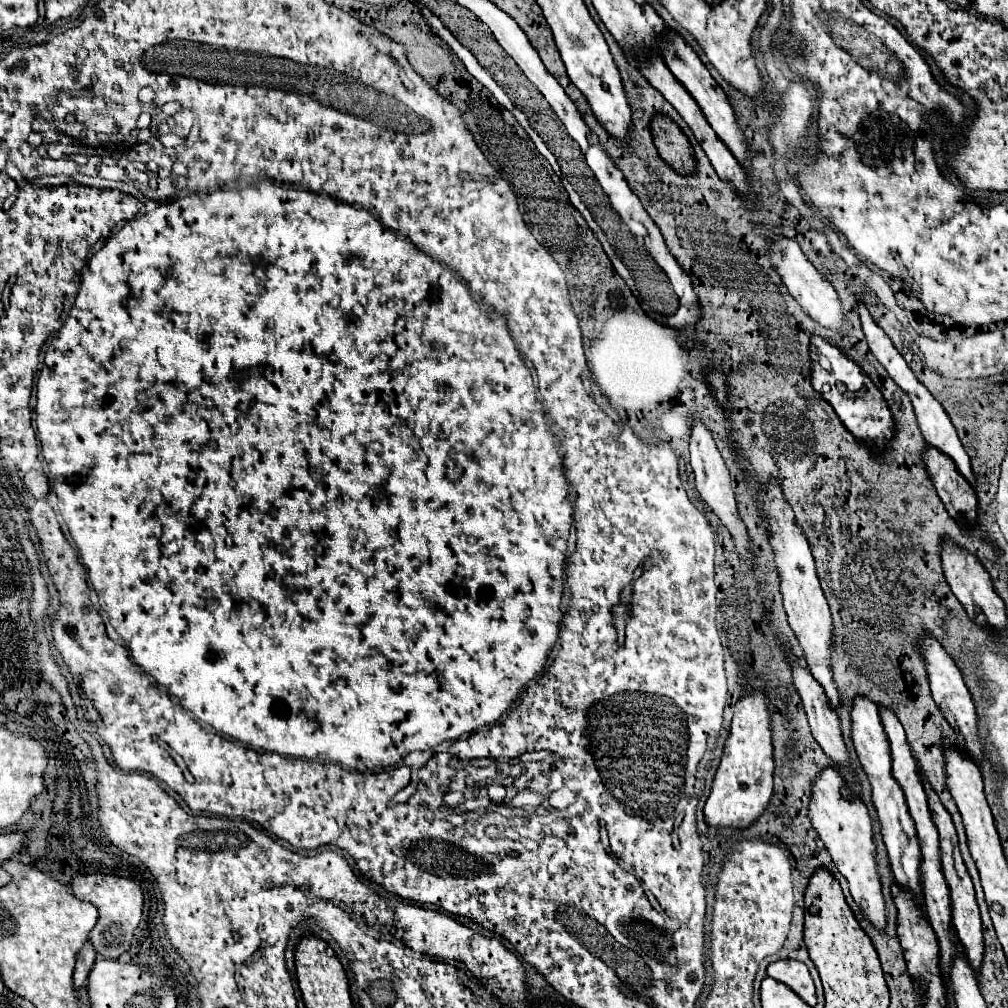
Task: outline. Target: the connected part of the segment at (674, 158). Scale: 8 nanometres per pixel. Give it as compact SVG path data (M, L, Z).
M655 115L651 121L651 133L655 147L667 165L671 165L679 175L695 173L695 151L683 131L669 117Z

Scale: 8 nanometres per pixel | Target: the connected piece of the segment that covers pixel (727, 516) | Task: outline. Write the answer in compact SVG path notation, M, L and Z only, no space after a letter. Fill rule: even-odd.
M693 415L693 425L691 425L691 441L689 441L689 453L691 453L691 467L693 467L693 473L695 473L695 487L699 491L699 495L703 497L703 501L713 509L713 513L723 521L723 525L731 531L733 535L733 541L737 545L737 551L741 553L743 559L749 561L749 541L747 541L747 531L745 531L745 525L741 523L739 515L737 515L737 501L735 501L735 495L731 491L731 477L729 477L729 471L723 463L723 457L721 453L717 451L715 447L715 441L713 441L713 435L711 431L703 425L703 421Z

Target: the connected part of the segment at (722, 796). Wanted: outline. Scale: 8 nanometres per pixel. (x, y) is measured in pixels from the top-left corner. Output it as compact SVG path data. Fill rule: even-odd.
M755 689L755 695L745 695L735 705L735 715L731 723L731 735L725 743L725 751L721 763L717 767L711 795L705 803L705 821L711 829L747 829L751 827L767 807L773 795L773 747L771 747L771 715L767 709L767 697L763 697L763 689Z

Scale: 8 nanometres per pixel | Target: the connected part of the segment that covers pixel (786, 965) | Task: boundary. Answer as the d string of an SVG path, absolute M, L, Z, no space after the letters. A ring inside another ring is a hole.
M785 959L785 961L775 961L767 967L767 975L777 979L779 983L785 983L791 991L795 991L807 1005L815 1007L815 985L809 975L809 969L801 961Z

